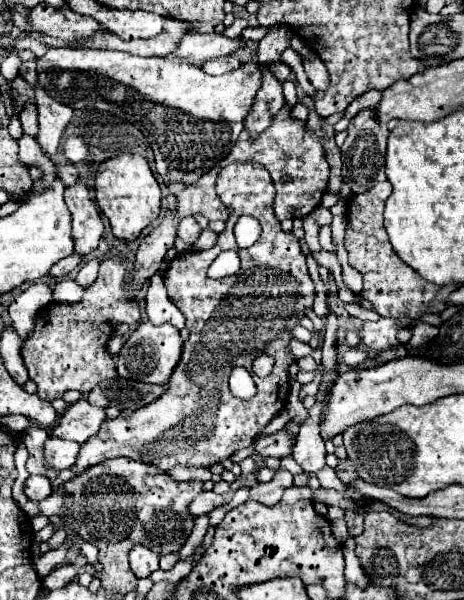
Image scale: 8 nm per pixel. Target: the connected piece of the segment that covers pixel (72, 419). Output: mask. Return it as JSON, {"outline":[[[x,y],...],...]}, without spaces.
{"outline":[[[81,398],[63,412],[63,416],[51,428],[51,436],[85,444],[93,434],[97,434],[103,420],[105,410],[91,406],[85,398]]]}

